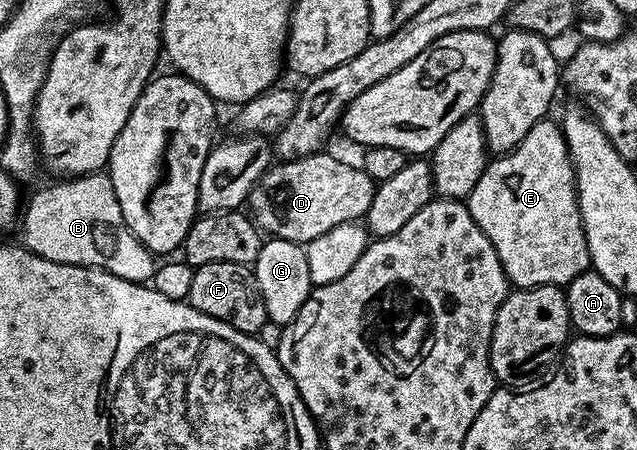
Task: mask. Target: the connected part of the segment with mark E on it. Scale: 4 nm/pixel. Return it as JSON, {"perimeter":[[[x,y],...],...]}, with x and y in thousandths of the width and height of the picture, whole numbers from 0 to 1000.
{"perimeter":[[[860,260],[843,269],[807,336],[772,351],[755,384],[755,402],[743,411],[730,444],[743,491],[749,491],[755,518],[761,518],[774,553],[780,553],[797,631],[808,642],[849,633],[884,638],[928,593],[925,544],[918,536],[909,471],[909,431],[903,427],[903,378],[882,280],[873,267],[870,273],[868,264]]]}

